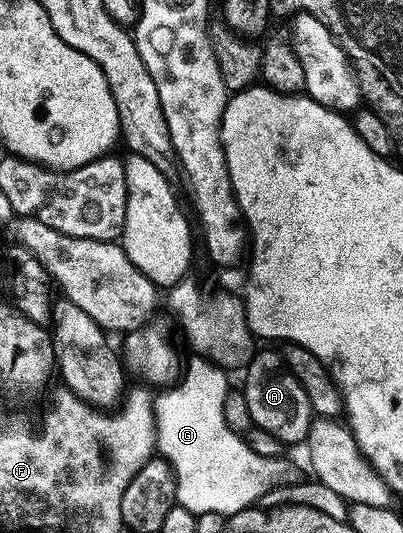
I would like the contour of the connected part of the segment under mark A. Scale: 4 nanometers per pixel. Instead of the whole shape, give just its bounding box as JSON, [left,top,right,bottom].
[244,350,315,446]

